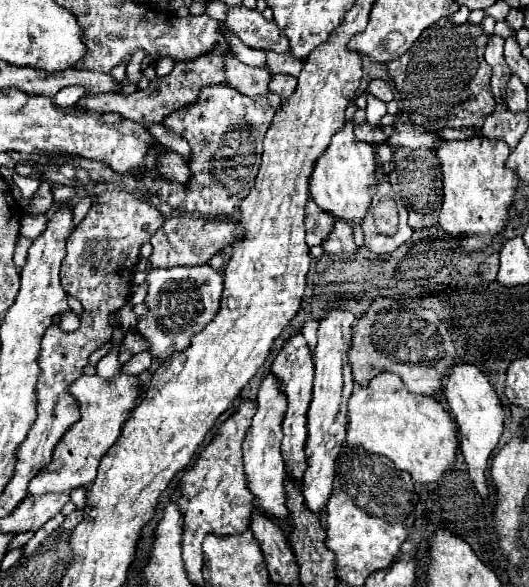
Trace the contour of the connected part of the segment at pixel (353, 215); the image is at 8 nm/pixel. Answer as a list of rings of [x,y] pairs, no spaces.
[[[347,120],[341,132],[335,132],[329,148],[321,154],[321,158],[317,158],[317,164],[313,166],[313,176],[309,176],[311,198],[317,202],[319,208],[331,212],[335,218],[359,224],[371,204],[375,186],[373,172],[375,172],[373,148],[367,142],[355,140],[353,122]]]

